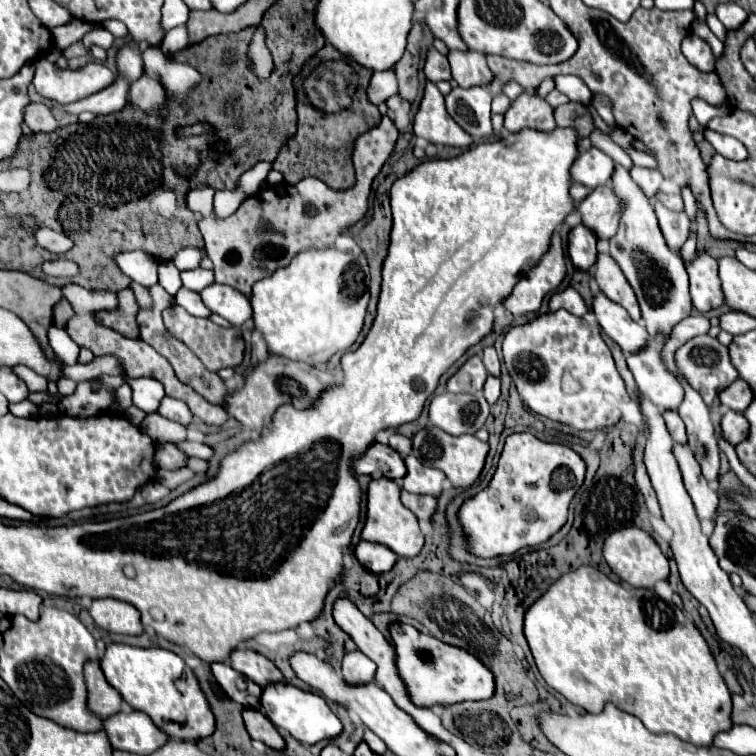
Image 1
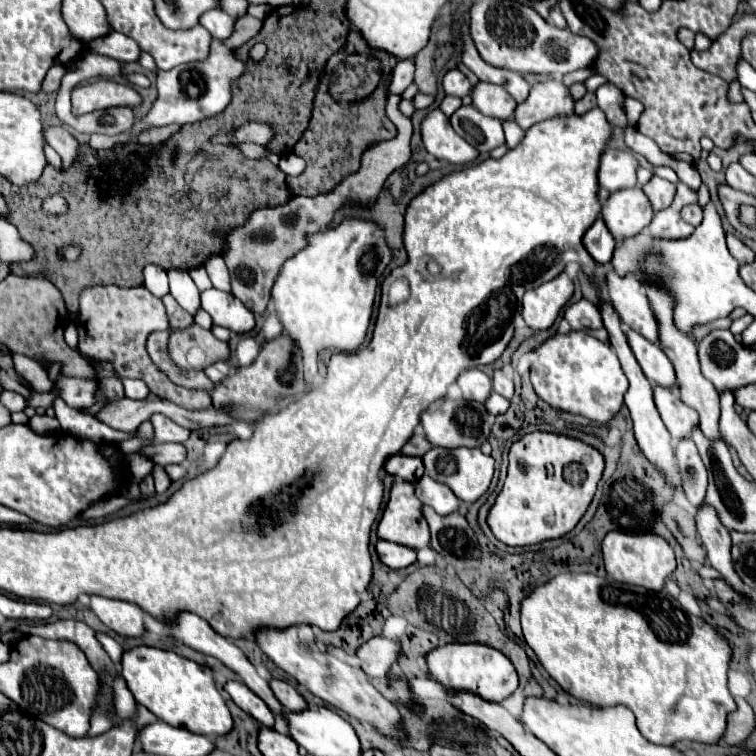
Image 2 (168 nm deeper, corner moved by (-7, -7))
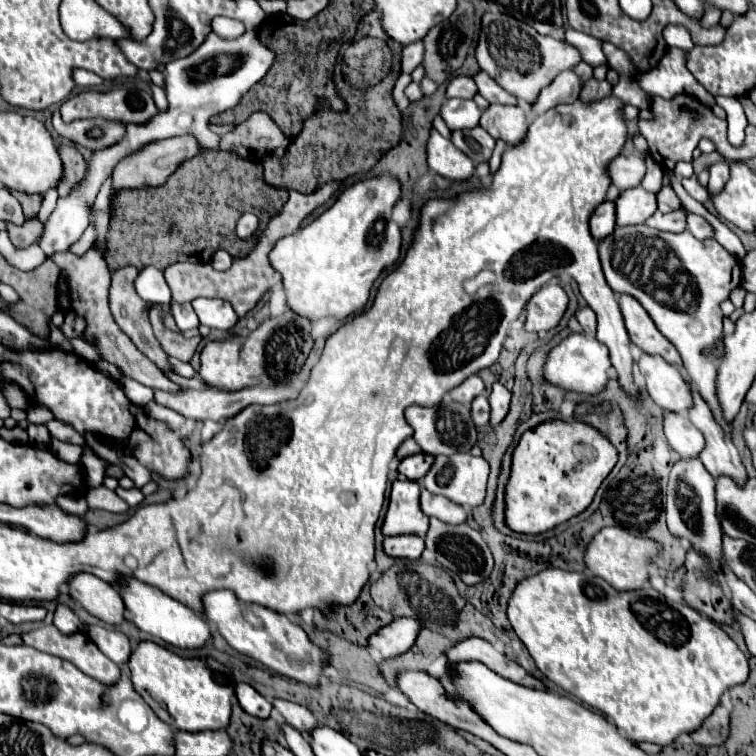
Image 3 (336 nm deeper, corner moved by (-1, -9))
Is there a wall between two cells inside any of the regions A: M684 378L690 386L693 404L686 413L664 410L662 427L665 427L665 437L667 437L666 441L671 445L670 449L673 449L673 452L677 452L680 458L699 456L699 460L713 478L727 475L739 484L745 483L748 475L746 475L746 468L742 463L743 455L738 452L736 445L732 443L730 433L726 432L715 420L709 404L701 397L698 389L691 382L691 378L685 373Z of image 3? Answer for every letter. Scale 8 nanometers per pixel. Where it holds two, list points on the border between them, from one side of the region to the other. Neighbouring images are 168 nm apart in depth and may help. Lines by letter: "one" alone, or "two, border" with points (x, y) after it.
A: two, border (686, 413), (688, 420), (704, 438), (704, 445), (698, 453), (699, 455)

